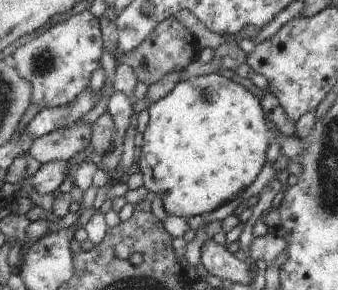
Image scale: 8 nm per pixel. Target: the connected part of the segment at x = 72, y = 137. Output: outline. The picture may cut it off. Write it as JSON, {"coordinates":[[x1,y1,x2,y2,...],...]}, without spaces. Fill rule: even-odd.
{"coordinates":[[74,123,66,128,58,128,54,132,33,139,29,148,30,158,46,164,54,161,72,159,90,144,91,125]]}

